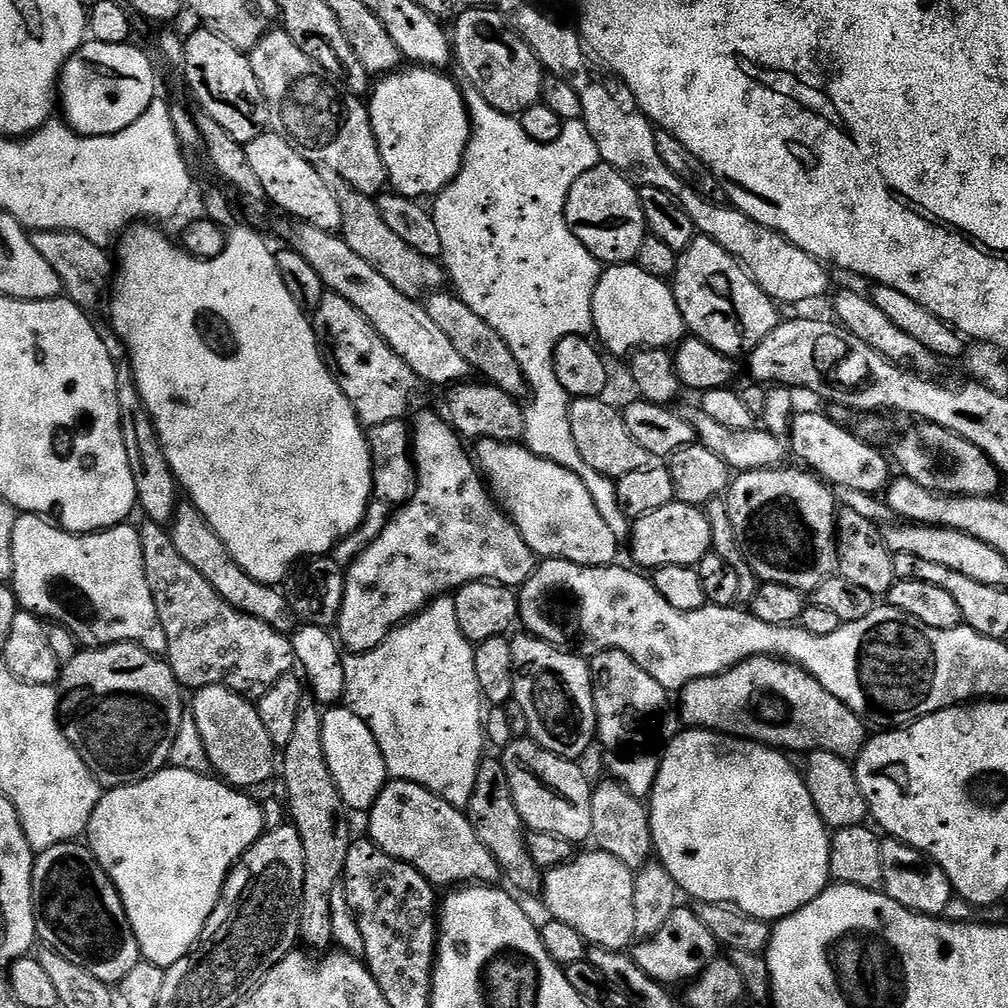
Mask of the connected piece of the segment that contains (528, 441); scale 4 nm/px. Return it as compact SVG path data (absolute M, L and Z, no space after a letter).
M465 83L462 91L464 93L464 105L468 107L468 118L472 121L472 136L468 140L468 149L458 174L441 192L436 193L434 197L436 205L431 205L430 208L434 218L434 226L438 226L438 235L440 235L442 241L442 263L447 279L450 284L453 284L451 287L454 289L455 295L459 296L462 302L466 302L466 306L470 306L470 310L474 310L474 314L478 314L478 318L482 318L482 322L494 326L494 330L498 330L498 334L502 334L506 346L510 346L510 354L514 354L514 358L518 358L518 366L522 370L524 383L530 396L532 392L532 405L527 405L524 408L523 443L534 454L562 466L574 474L578 474L578 478L582 478L582 482L586 482L586 490L590 490L590 494L598 506L598 514L602 514L606 526L610 526L610 531L617 538L627 537L630 532L630 518L622 510L622 506L618 506L616 481L595 472L582 458L582 450L578 450L577 443L574 442L573 431L570 428L570 410L573 397L568 395L566 386L562 386L562 382L558 382L558 374L554 374L554 350L556 344L562 342L562 338L567 336L588 336L593 331L592 303L594 302L594 290L600 281L602 265L599 260L594 258L594 254L590 254L590 250L586 250L586 246L582 246L582 242L578 242L578 238L574 238L574 234L564 217L564 211L566 210L566 198L570 194L570 186L574 186L574 182L578 178L582 178L582 174L586 174L586 170L590 170L596 164L601 163L598 147L595 146L594 138L590 134L588 127L585 126L583 119L565 120L562 134L558 134L556 142L550 142L549 144L534 142L534 138L530 138L530 134L526 134L526 130L522 130L519 119L515 115L494 110L494 106L490 106L490 102L486 102L486 98L482 98L482 94L473 84Z

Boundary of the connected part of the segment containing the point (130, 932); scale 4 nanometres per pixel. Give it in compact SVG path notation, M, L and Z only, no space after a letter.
M69 842L66 844L59 844L50 850L39 853L39 855L36 856L35 885L36 898L38 901L38 936L41 941L45 940L44 944L47 945L49 949L55 949L64 955L65 958L69 959L70 962L74 963L76 966L80 966L82 970L88 971L94 978L100 979L102 982L111 986L119 985L120 981L126 978L126 974L130 974L130 970L134 970L134 966L140 964L142 959L140 955L140 943L134 934L134 926L128 917L128 911L124 905L124 900L120 897L120 892L116 889L116 884L110 878L110 874L98 862L98 858L91 847L84 845L83 848L83 846L80 845L80 842Z

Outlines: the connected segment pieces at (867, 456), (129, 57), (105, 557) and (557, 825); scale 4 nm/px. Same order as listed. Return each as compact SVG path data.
M802 412L792 419L788 446L793 456L795 454L800 458L805 467L815 470L818 476L834 486L850 486L851 489L866 490L870 494L881 493L888 486L892 476L890 462L875 449L875 445L862 440L825 413L822 415L818 412Z
M89 39L64 63L58 81L58 104L62 112L64 108L63 119L73 132L80 136L98 137L126 130L126 126L130 126L130 122L138 122L138 118L146 114L150 102L157 99L156 72L152 69L152 60L134 45L132 42L107 44Z
M40 514L17 515L12 543L14 574L10 587L16 593L21 609L53 625L64 625L85 649L105 648L107 644L139 644L148 652L167 653L166 630L162 630L162 622L146 582L140 534L130 525L125 522L102 532L77 534L65 532Z
M530 738L513 739L503 747L500 759L510 778L515 805L529 831L557 834L573 844L593 837L594 786L577 761L546 751Z

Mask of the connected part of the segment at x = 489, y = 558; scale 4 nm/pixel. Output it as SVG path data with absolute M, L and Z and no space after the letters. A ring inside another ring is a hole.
M420 412L415 413L416 428L414 424L414 447L412 449L412 458L416 462L416 493L413 494L408 501L399 505L393 511L392 517L388 520L387 526L382 530L382 534L378 534L378 538L374 542L370 542L370 546L366 546L366 550L362 550L362 554L357 560L347 565L344 573L344 581L346 582L346 594L342 598L342 610L338 621L338 640L341 645L349 653L353 652L369 652L374 650L380 643L393 632L399 624L403 624L405 620L419 614L423 608L427 608L433 600L440 599L445 594L455 593L457 588L466 586L470 582L478 582L479 580L490 580L493 584L505 584L508 588L519 589L528 579L532 577L535 570L538 557L535 552L530 550L530 546L526 546L526 538L522 538L522 534L516 529L516 523L508 517L508 513L496 503L471 451L464 449L465 441L459 432L452 427L451 423L443 415L440 416L436 412Z

